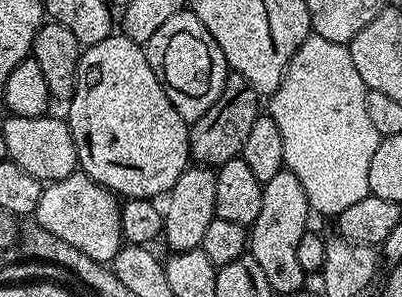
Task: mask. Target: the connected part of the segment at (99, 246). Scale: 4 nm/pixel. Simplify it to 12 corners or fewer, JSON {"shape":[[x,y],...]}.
{"shape":[[81,170],[44,187],[33,220],[110,262],[120,197]]}

